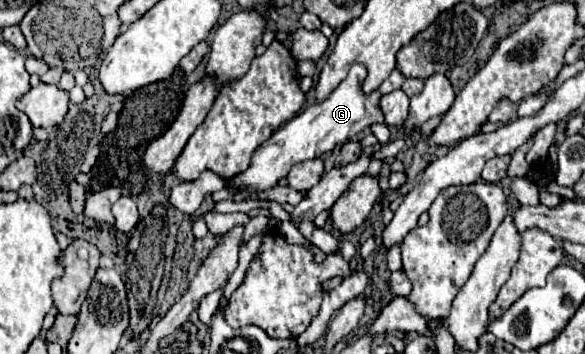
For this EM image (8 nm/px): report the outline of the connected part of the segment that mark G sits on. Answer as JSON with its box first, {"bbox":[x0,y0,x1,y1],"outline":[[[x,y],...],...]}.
{"bbox":[233,65,383,191],"outline":[[[353,65],[349,69],[347,79],[325,101],[307,107],[297,117],[287,121],[281,129],[277,129],[255,151],[251,167],[245,173],[241,173],[233,179],[233,183],[235,183],[233,189],[235,191],[239,191],[243,187],[255,189],[255,191],[269,189],[269,187],[277,185],[277,181],[281,177],[285,177],[295,163],[315,159],[315,157],[323,157],[325,153],[331,153],[335,147],[343,145],[345,141],[353,141],[353,137],[357,137],[363,129],[371,127],[373,123],[383,123],[383,115],[381,115],[379,105],[377,105],[379,97],[381,97],[379,89],[375,89],[369,95],[361,91],[365,75],[367,75],[365,65]]]}

